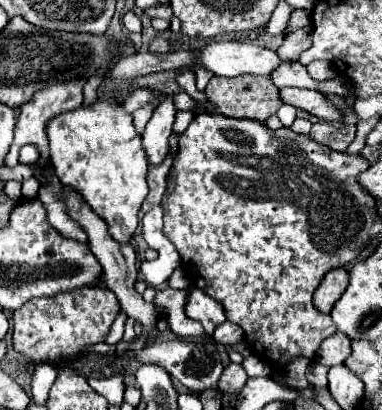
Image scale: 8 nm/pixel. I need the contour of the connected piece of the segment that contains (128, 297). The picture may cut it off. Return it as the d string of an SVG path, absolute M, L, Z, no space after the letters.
M63 190L63 196L67 198L67 212L71 214L71 218L75 218L83 230L87 232L89 236L89 246L91 246L91 252L95 254L95 258L99 260L101 268L103 268L103 284L115 292L119 304L121 304L121 310L127 314L127 316L135 316L137 322L143 324L143 328L147 330L147 336L149 336L149 342L155 340L157 336L157 330L155 330L155 322L157 322L157 310L153 304L145 304L143 298L135 292L133 288L133 282L137 280L137 268L135 268L135 250L131 244L127 246L119 246L109 234L107 234L107 228L103 226L103 222L99 222L99 218L95 218L95 214L91 214L91 210L87 210L85 206L79 206L79 198L71 198L71 190Z

